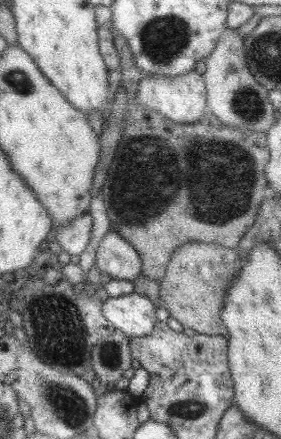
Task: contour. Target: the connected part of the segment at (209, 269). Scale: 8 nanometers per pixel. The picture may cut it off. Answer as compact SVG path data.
M190 241L177 247L172 252L163 278L158 281L159 296L168 315L176 319L184 328L193 329L196 334L227 337L220 312L224 305L228 286L233 282L233 277L241 268L241 262L242 260L235 249L222 247L212 242Z

